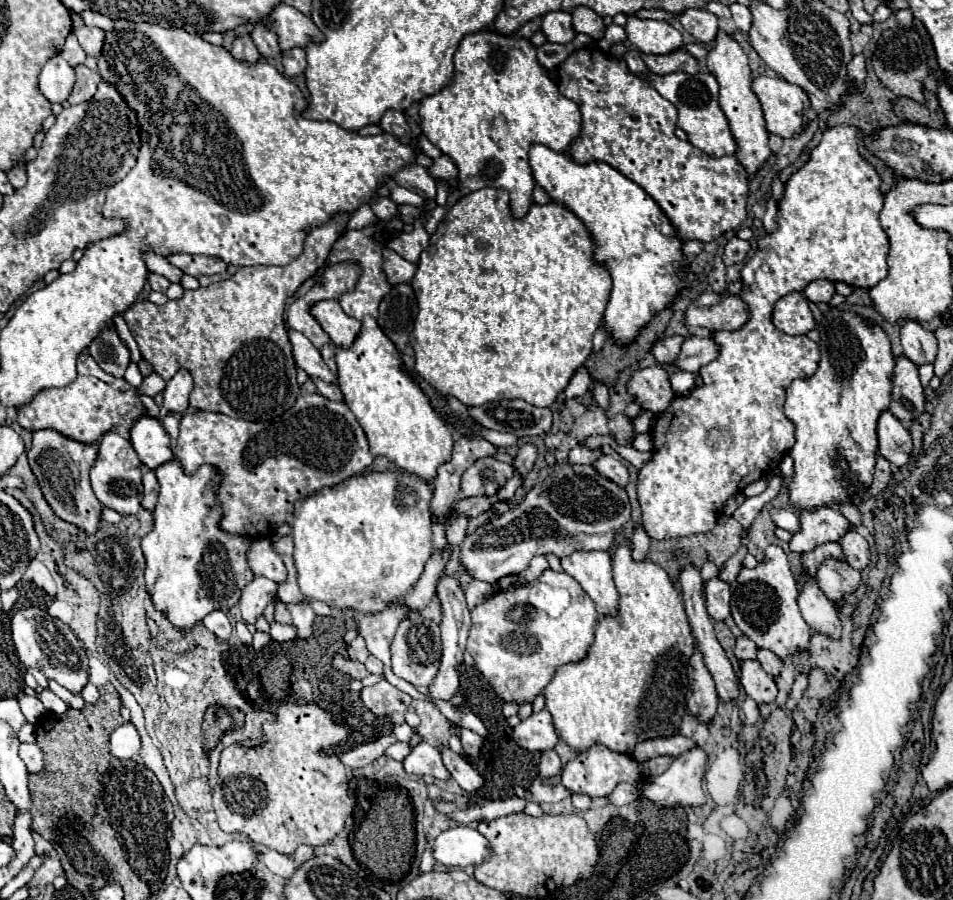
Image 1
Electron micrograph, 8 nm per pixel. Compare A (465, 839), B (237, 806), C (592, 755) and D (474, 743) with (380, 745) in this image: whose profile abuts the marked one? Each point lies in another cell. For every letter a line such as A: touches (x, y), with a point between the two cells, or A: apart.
A: apart
B: touches (342, 763)
C: apart
D: apart

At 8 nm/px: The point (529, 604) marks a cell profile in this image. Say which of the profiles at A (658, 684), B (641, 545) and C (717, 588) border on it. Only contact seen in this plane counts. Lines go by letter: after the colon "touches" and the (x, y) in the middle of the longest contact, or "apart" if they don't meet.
A: touches (575, 661)
B: apart
C: apart

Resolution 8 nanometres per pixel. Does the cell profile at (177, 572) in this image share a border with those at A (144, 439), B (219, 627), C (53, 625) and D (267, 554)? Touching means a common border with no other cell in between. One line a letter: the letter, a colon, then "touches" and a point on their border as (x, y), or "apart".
A: touches (163, 463)
B: touches (213, 611)
C: apart
D: touches (247, 560)

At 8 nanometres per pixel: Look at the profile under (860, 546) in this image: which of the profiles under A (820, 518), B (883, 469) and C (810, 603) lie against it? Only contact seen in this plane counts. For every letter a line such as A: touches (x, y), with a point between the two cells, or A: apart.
A: touches (845, 534)
B: apart
C: apart

